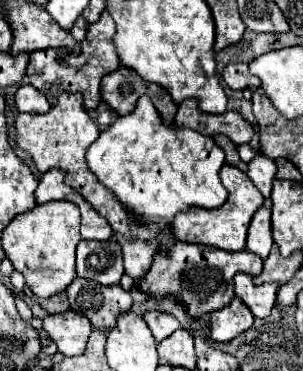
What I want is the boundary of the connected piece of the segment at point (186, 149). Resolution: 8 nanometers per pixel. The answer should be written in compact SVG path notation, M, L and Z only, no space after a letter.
M139 97L135 111L115 119L105 131L101 131L99 139L87 149L85 159L91 173L97 177L97 181L105 185L127 211L133 213L131 215L133 233L129 237L115 235L117 241L121 241L125 273L131 275L133 279L139 279L149 271L153 263L153 255L157 251L153 249L153 241L157 241L157 233L161 233L161 229L171 227L173 217L177 213L189 211L191 207L219 209L227 199L227 189L221 185L219 179L219 169L225 163L225 153L213 143L211 137L203 137L199 133L183 131L175 127L165 127L161 123L157 109L151 105L149 97Z

